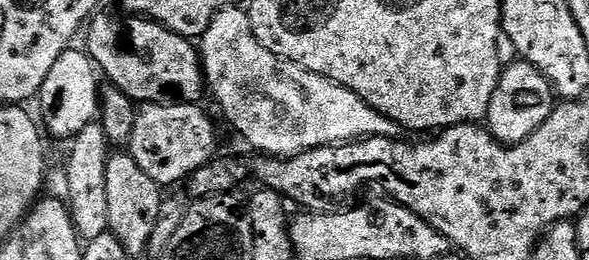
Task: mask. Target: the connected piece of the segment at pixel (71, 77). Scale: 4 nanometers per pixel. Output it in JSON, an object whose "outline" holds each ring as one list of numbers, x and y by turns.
{"outline":[[70,49,64,51,55,61,51,73,47,73,47,81,43,81,39,104,43,127,57,139,72,140,88,123,94,122,99,115,99,72,92,59,84,50]]}

